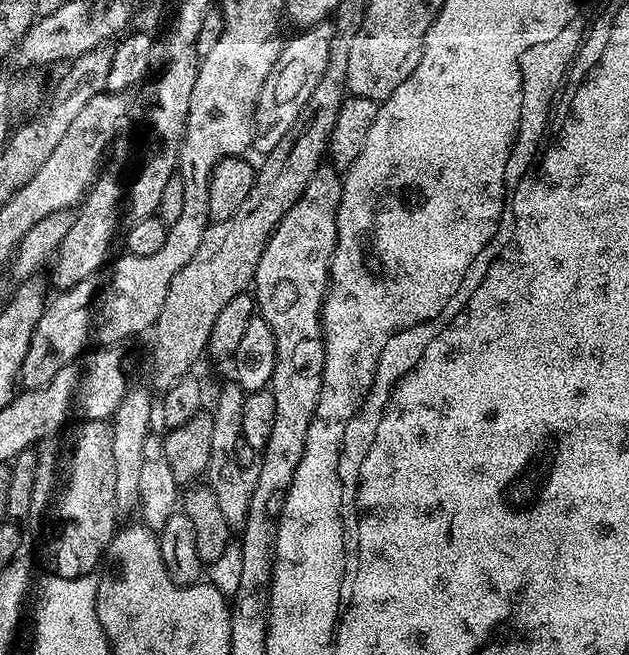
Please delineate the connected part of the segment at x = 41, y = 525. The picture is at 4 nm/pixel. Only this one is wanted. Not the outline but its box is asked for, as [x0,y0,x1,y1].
[27,420,118,580]

